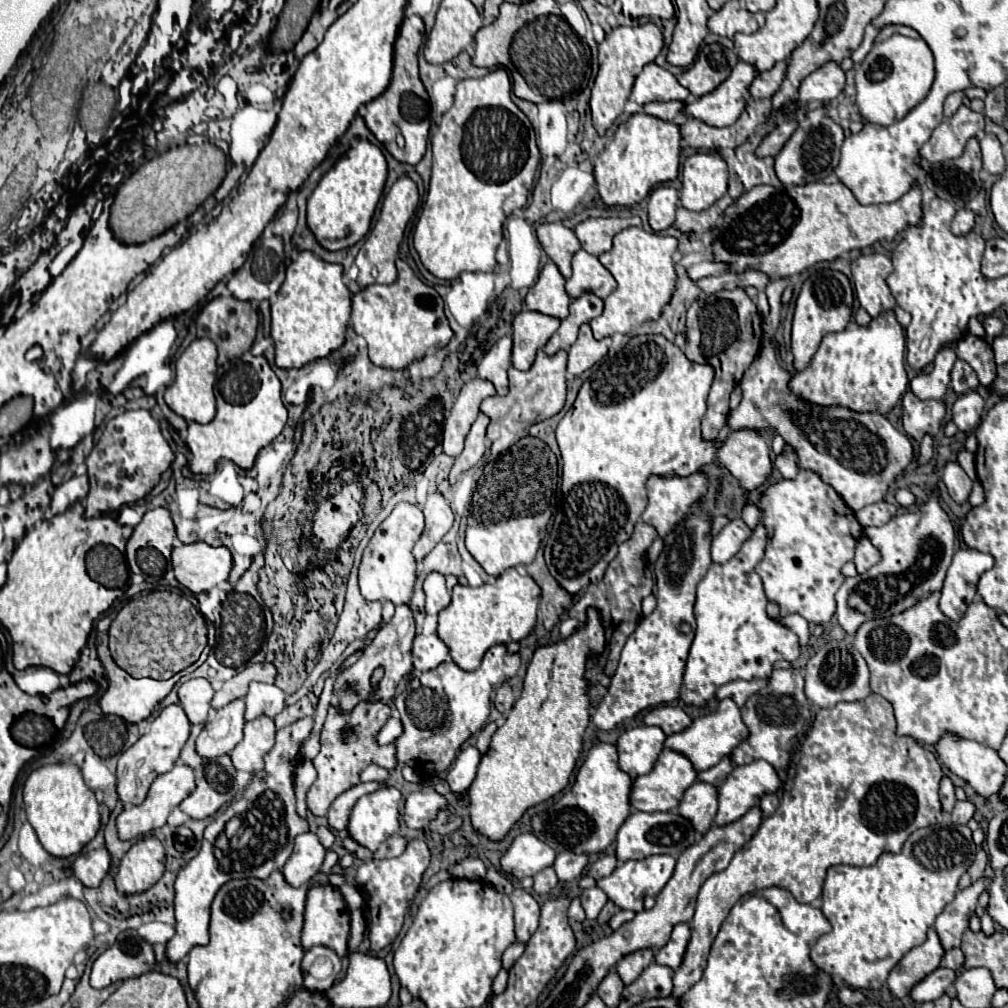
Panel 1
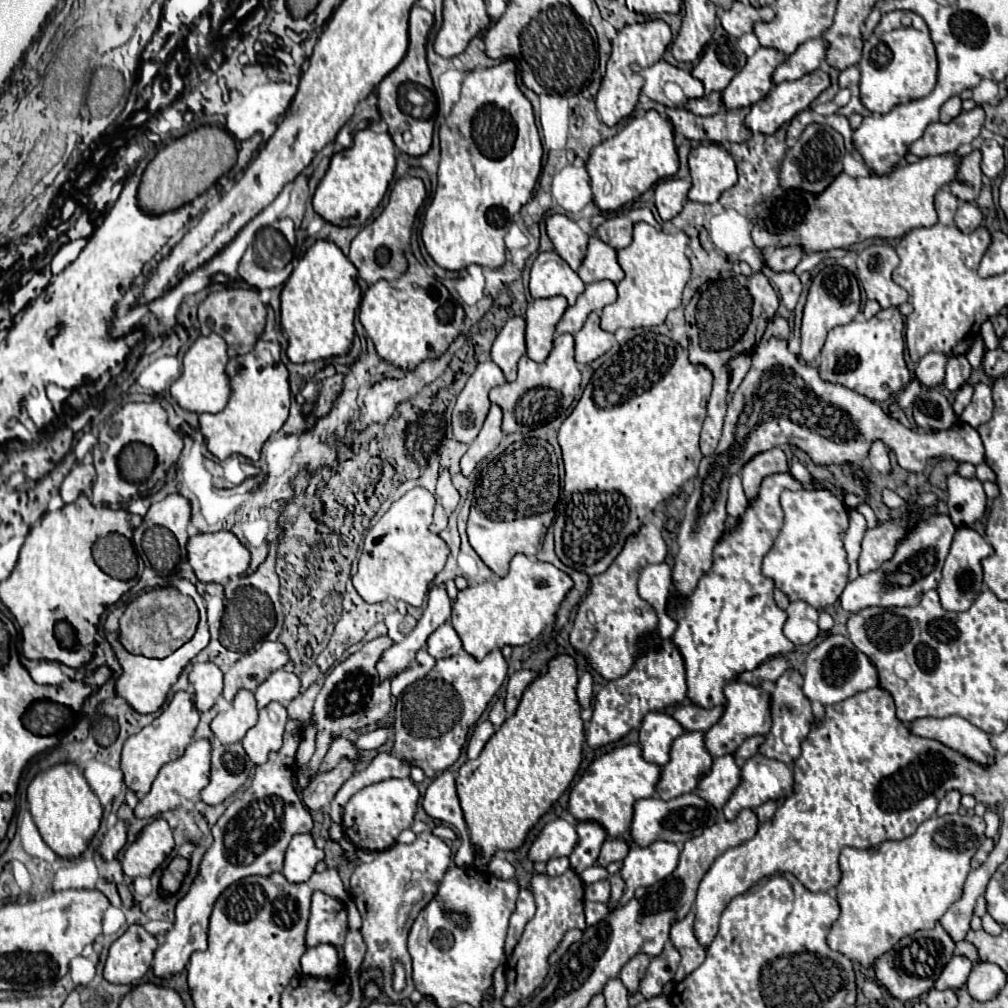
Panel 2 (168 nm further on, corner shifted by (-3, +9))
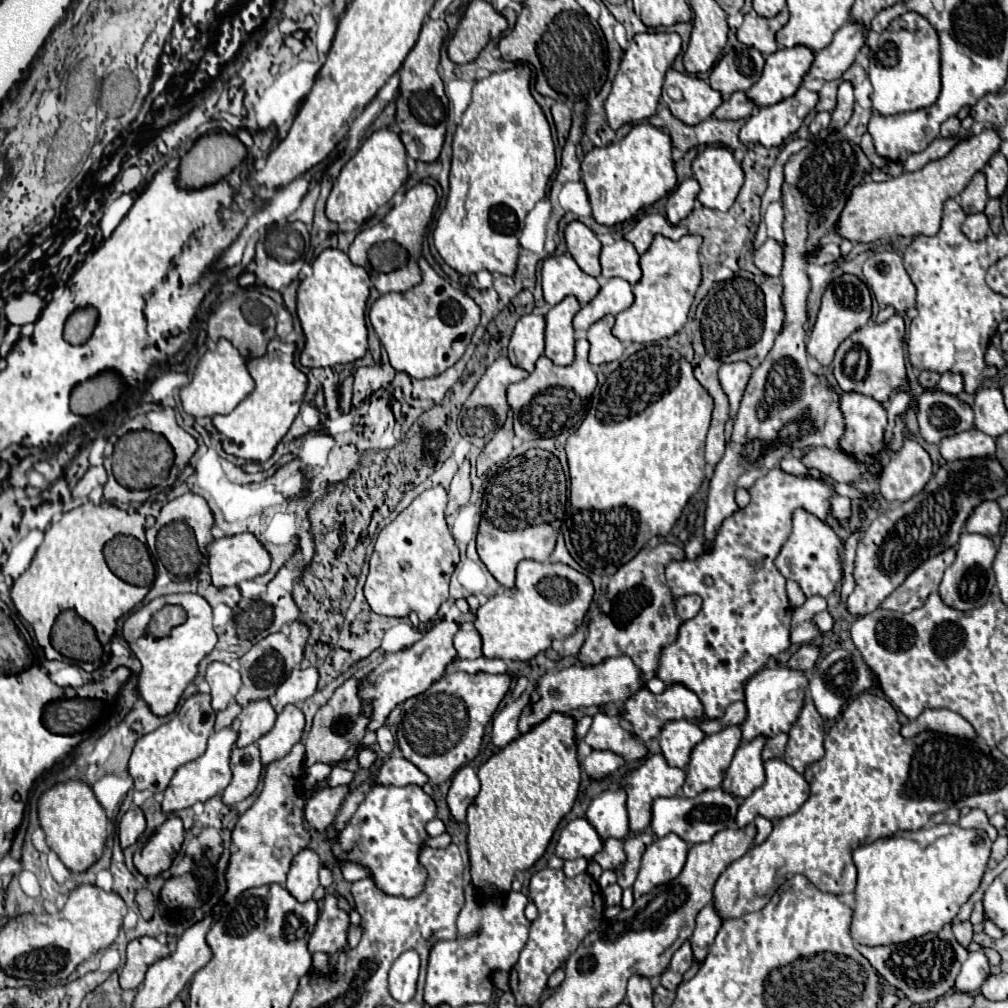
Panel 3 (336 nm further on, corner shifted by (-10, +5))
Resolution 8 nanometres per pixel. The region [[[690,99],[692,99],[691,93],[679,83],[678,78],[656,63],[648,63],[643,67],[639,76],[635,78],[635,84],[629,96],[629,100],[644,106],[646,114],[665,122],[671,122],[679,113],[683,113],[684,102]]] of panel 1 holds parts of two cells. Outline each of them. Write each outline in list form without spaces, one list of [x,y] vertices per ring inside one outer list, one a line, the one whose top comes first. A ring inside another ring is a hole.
[[[648,63],[635,78],[629,100],[645,106],[651,102],[686,101],[691,93],[679,83],[678,78],[656,63]]]
[[[684,101],[651,102],[644,106],[644,111],[648,115],[653,115],[665,122],[671,122],[679,113],[683,113]]]

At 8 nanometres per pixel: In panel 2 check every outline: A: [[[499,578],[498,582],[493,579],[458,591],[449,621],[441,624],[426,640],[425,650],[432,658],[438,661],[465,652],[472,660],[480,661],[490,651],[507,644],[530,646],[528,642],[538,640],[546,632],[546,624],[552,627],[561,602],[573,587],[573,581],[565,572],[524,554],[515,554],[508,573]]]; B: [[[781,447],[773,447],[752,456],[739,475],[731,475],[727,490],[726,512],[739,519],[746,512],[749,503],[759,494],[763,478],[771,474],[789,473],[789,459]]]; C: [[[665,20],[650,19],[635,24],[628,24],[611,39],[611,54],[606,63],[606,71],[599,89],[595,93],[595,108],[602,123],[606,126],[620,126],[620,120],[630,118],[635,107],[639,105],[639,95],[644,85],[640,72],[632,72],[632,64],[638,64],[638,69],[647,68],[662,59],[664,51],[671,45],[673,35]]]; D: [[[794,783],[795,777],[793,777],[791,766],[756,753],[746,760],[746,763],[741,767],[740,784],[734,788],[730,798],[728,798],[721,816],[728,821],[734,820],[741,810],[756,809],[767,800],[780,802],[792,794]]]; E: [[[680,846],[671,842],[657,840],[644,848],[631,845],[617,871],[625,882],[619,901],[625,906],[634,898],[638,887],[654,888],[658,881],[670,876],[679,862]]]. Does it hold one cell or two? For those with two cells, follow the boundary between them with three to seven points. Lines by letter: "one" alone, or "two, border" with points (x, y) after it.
A: two, border (449, 620), (457, 633), (463, 651)
B: two, border (739, 475), (742, 489), (748, 503)
C: one
D: one
E: one

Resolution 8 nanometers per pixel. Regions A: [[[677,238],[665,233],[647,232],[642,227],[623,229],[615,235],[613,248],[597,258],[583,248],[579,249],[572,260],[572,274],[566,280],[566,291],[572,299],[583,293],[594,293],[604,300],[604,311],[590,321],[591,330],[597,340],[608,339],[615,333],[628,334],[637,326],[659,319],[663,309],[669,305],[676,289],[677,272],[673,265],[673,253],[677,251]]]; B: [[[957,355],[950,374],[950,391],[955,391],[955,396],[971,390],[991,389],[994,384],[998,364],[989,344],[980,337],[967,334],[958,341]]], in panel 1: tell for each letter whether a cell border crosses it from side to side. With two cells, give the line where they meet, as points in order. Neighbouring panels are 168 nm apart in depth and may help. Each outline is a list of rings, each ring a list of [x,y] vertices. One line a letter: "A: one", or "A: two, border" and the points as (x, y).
A: two, border (599, 258), (598, 260), (617, 284), (604, 300)
B: two, border (957, 358), (964, 360), (968, 364), (975, 373), (980, 386)

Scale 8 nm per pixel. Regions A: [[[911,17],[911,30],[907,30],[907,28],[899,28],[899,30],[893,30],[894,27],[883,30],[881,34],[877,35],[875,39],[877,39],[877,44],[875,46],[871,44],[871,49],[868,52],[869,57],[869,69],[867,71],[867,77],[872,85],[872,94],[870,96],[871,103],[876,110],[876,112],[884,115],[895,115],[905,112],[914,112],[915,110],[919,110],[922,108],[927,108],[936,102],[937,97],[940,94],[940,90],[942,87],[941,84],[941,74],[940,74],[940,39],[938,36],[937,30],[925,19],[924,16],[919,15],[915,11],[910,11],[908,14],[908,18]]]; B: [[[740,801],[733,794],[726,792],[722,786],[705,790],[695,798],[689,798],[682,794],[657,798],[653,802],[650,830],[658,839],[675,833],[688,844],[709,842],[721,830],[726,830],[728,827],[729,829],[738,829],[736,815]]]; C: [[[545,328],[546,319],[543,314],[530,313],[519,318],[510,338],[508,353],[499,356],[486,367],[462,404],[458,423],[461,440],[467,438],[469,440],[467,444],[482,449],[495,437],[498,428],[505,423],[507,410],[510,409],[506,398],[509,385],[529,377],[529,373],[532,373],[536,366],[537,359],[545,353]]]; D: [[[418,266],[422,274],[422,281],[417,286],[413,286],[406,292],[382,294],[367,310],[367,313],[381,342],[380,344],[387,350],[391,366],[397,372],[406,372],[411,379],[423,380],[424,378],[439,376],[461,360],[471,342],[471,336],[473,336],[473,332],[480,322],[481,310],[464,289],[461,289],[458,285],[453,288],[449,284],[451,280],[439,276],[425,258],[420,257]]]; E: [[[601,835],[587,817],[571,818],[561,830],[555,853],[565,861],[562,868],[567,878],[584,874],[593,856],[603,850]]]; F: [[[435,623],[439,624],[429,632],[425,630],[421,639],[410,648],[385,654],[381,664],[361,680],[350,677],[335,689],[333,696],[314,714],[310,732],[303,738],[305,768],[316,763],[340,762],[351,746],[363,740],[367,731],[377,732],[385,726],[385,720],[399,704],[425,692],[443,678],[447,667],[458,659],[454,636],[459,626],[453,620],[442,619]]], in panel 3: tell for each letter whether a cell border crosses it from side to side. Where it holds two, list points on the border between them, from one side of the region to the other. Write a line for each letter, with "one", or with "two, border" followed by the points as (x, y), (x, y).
A: one
B: one
C: two, border (506, 354), (515, 365), (522, 367), (528, 373)
D: one
E: two, border (565, 861), (576, 857), (586, 857), (590, 861)
F: two, border (359, 680), (357, 695), (360, 703), (369, 707), (366, 713), (367, 730)

